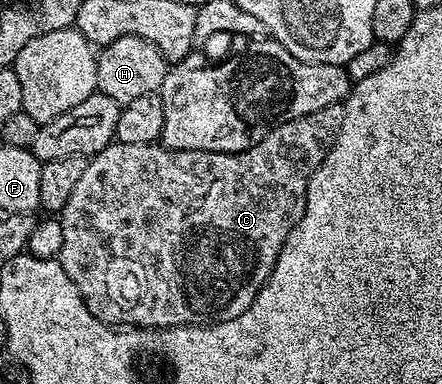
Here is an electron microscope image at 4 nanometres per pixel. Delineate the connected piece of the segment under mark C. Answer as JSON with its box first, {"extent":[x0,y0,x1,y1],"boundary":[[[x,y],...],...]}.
{"extent":[59,104,344,330],"boundary":[[[344,104],[311,111],[311,115],[303,115],[299,119],[291,119],[275,127],[266,137],[259,139],[255,147],[242,153],[183,151],[182,149],[167,149],[160,143],[144,145],[143,143],[117,141],[109,145],[89,158],[87,171],[83,171],[75,192],[72,193],[71,199],[67,199],[67,207],[63,207],[59,215],[63,227],[63,247],[59,263],[65,272],[65,279],[73,286],[79,287],[81,300],[89,308],[89,313],[95,320],[114,327],[136,327],[148,330],[170,327],[216,327],[221,321],[235,319],[235,315],[243,315],[243,311],[251,307],[255,295],[259,295],[259,291],[267,283],[275,259],[287,235],[291,235],[299,219],[303,219],[307,183],[315,170],[325,162],[326,155],[331,151],[339,135],[339,127],[343,127],[344,114]]]}

